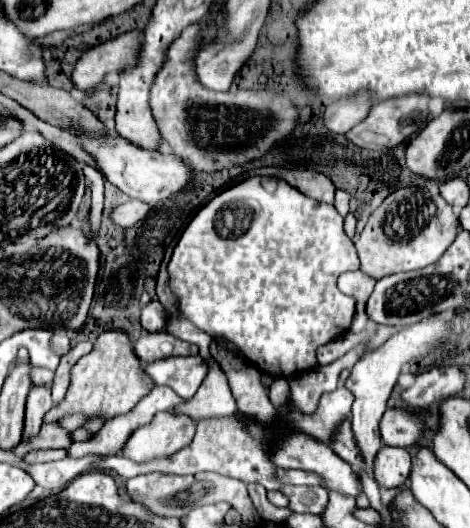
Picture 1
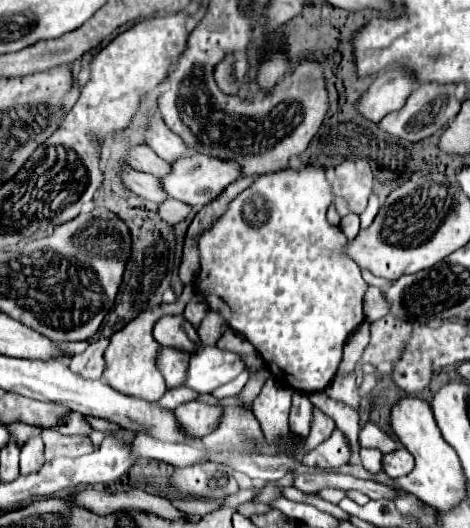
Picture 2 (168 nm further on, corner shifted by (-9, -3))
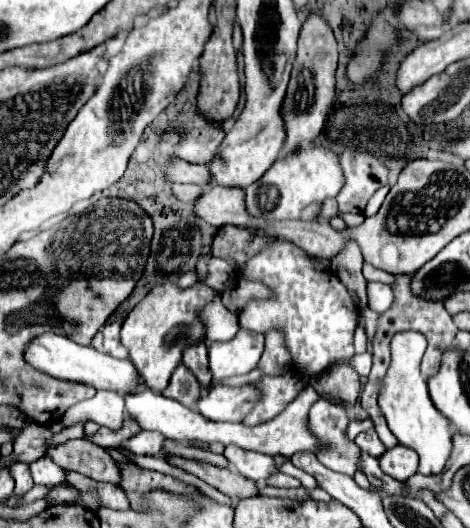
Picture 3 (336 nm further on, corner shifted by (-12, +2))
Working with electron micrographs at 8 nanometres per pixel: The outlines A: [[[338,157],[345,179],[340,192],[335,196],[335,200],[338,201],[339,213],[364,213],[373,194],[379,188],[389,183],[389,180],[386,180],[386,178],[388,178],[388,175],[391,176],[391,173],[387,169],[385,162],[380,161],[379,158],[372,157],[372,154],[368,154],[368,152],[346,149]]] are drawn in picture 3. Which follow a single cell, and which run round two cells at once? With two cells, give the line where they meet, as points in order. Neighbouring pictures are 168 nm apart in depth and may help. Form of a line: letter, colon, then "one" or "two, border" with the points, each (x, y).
A: one

